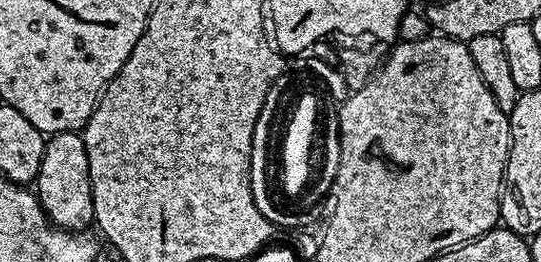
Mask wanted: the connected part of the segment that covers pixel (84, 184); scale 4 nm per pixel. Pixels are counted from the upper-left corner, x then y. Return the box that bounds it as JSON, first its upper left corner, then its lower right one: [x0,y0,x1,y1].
[34,131,96,233]

